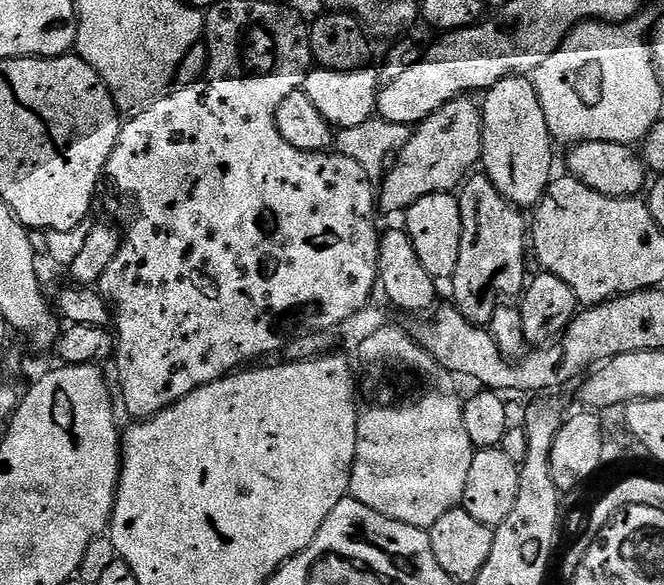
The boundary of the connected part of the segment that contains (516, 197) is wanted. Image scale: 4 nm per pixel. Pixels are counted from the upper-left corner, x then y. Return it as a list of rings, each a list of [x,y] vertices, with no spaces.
[[[525,75],[503,79],[502,82],[496,83],[487,90],[480,105],[483,118],[483,175],[488,176],[490,182],[494,182],[496,189],[511,204],[515,204],[521,210],[531,209],[540,203],[540,200],[544,197],[544,191],[547,190],[548,185],[554,179],[554,171],[552,172],[552,147],[554,147],[554,141],[552,135],[549,134],[545,111],[542,110],[535,83]]]

